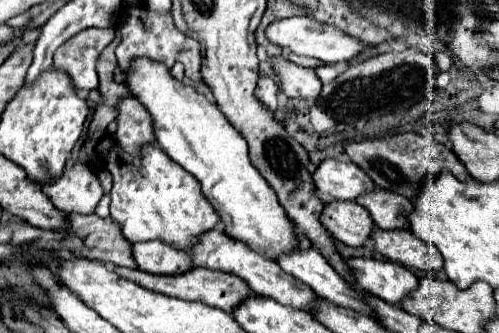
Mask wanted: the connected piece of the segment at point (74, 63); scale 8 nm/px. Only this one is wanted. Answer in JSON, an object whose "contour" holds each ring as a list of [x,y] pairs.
{"contour":[[[84,29],[56,49],[54,67],[68,71],[74,87],[98,89],[96,61],[112,41],[114,29]]]}

